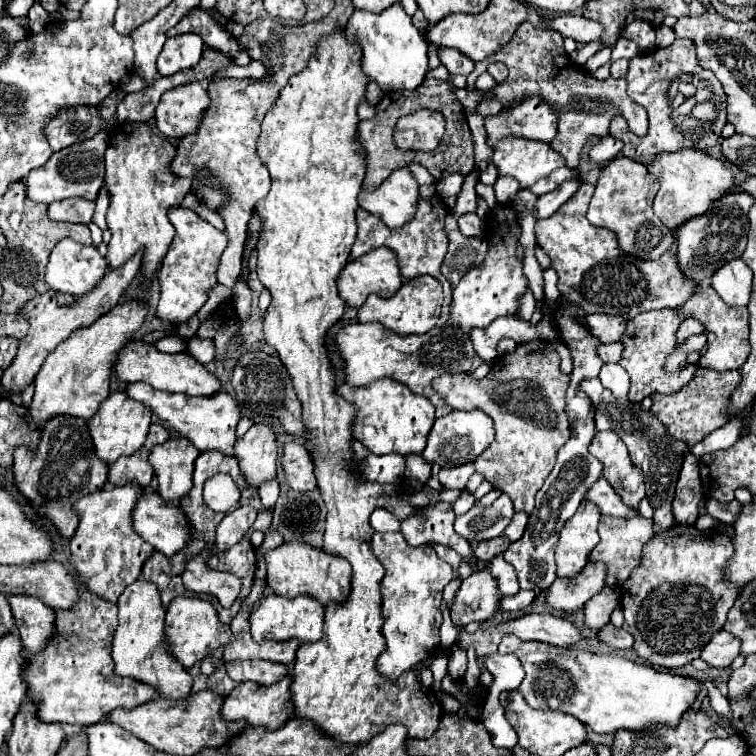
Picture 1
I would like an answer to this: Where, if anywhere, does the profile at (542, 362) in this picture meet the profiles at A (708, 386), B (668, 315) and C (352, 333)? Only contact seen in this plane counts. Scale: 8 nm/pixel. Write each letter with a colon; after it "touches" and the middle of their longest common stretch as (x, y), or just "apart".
A: apart
B: apart
C: touches (438, 393)

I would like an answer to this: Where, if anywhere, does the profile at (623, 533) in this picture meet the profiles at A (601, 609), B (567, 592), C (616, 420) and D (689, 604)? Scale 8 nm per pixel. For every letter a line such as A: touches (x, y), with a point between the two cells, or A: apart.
A: touches (612, 587)
B: touches (604, 564)
C: touches (653, 526)
D: touches (639, 562)

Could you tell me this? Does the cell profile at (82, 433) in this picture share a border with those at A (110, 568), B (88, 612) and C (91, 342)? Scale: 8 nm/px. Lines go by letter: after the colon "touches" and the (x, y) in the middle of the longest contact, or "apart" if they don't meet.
A: touches (78, 513)
B: apart
C: touches (64, 414)

